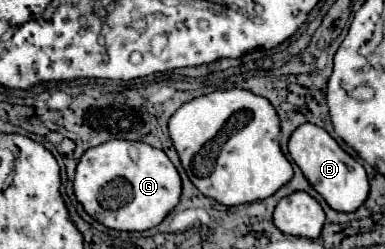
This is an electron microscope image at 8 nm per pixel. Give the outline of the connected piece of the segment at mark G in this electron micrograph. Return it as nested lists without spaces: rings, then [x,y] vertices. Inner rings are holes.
[[[112,139],[88,149],[76,167],[74,195],[86,213],[108,229],[146,231],[156,227],[180,199],[180,175],[164,151],[146,143]]]

